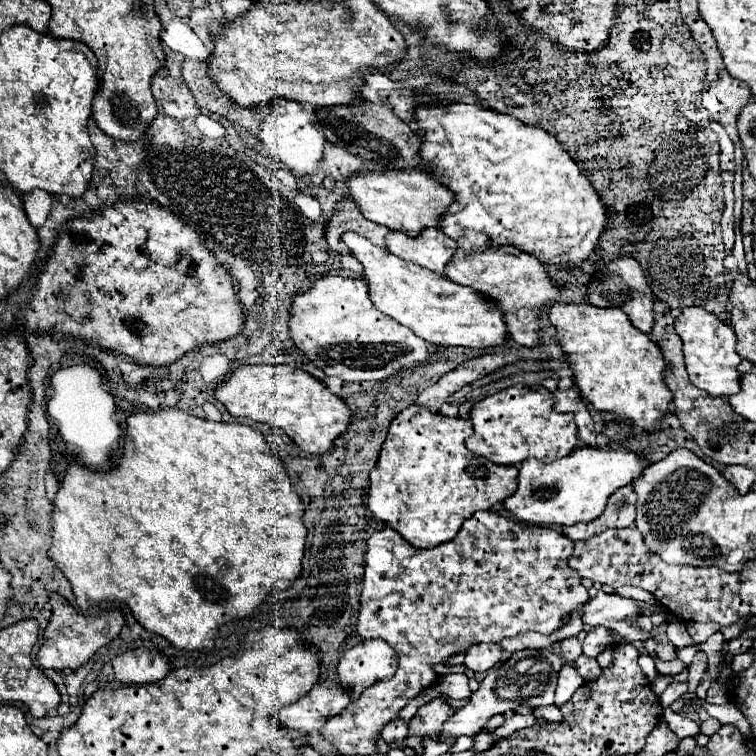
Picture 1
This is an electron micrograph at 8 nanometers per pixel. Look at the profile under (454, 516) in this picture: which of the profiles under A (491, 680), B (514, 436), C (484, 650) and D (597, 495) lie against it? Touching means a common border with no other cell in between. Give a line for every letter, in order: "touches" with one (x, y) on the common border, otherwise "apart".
A: apart
B: touches (480, 455)
C: apart
D: touches (516, 485)

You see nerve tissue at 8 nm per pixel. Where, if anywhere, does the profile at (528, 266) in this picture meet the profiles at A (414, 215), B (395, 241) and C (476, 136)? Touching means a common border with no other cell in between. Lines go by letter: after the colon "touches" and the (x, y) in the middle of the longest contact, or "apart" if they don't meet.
A: apart
B: touches (450, 261)
C: touches (506, 245)

